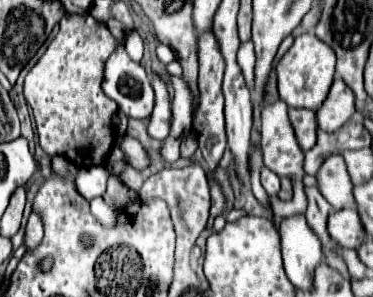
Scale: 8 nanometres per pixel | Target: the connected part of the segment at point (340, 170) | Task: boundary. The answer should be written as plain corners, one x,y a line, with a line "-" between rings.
330,155
322,163
316,175
318,189
324,195
324,199
334,209
354,209
354,195
352,195
352,181
346,171
342,155

